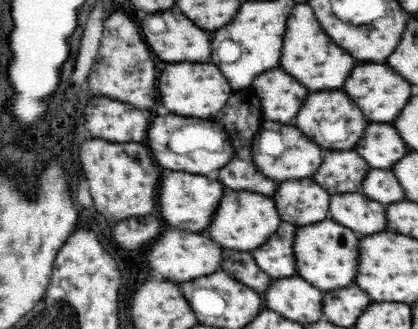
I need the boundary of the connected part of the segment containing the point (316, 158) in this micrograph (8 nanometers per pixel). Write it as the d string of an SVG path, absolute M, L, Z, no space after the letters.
M279 126L283 134L285 150L281 156L273 158L253 150L253 162L263 176L271 180L301 180L311 178L323 162L321 148L313 144L305 134L293 126Z

